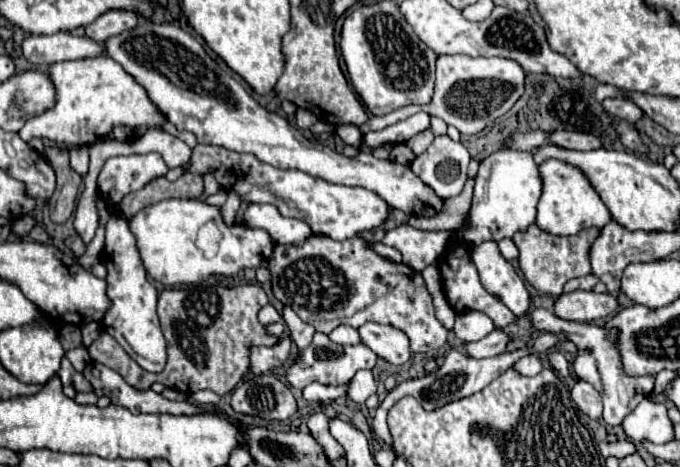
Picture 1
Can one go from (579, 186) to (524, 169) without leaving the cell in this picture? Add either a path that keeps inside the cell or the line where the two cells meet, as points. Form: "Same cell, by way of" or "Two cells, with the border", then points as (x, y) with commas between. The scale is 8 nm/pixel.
Two cells, with the border (535, 224), (538, 200), (542, 195), (542, 177), (540, 176), (540, 172), (538, 172), (538, 165)

